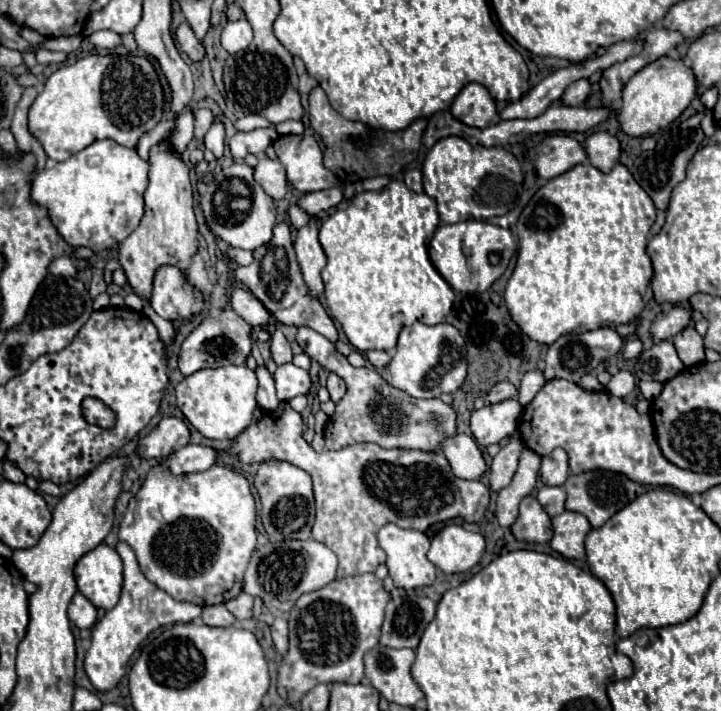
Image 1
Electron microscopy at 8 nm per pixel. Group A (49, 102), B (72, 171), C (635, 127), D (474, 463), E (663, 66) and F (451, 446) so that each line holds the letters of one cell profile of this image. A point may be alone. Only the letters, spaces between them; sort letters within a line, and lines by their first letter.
A
B
C E
D F

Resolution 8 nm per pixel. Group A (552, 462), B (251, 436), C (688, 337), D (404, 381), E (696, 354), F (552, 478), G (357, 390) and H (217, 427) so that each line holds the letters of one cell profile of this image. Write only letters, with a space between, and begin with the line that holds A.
A F
B
C E
D
G
H

